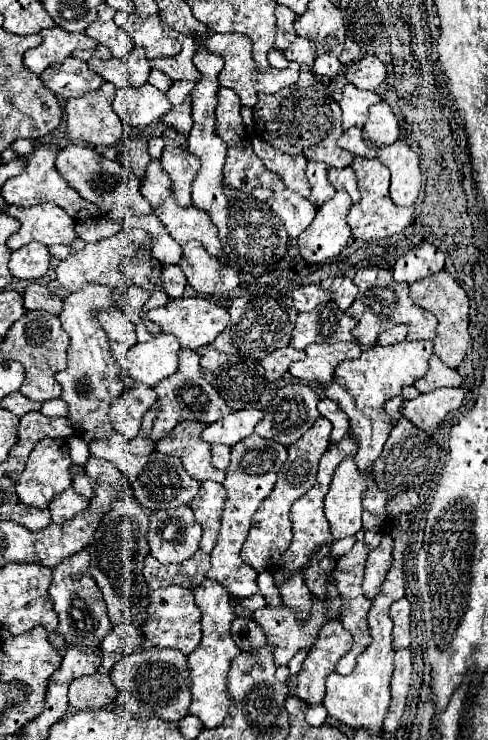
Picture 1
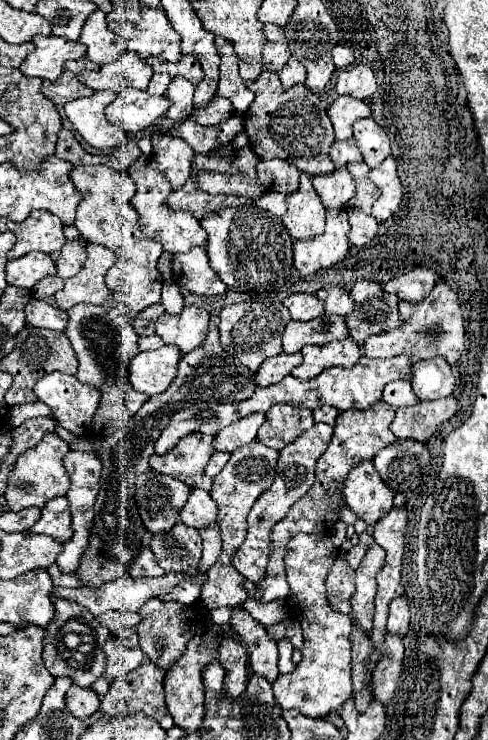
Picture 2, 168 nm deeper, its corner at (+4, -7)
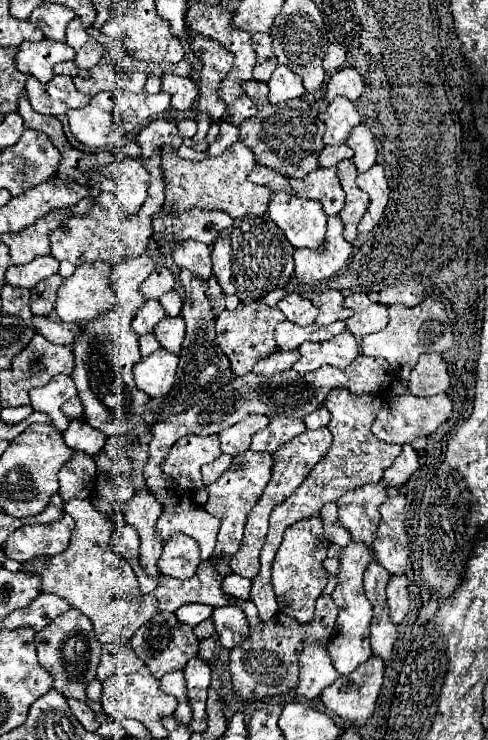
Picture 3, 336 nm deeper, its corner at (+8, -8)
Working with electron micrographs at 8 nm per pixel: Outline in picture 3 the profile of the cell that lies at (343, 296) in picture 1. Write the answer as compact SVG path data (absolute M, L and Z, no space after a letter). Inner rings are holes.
M328 290L323 292L313 301L318 308L318 326L328 326L332 322L346 322L350 318L350 310L344 308L344 296L338 290Z

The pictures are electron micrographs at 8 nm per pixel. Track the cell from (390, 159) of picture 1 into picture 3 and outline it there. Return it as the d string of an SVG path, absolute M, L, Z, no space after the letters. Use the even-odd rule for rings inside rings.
M378 162L368 172L360 174L356 178L356 184L360 190L364 190L370 196L370 206L362 216L362 220L358 222L358 234L366 234L380 222L390 198L390 188L388 188L386 172Z

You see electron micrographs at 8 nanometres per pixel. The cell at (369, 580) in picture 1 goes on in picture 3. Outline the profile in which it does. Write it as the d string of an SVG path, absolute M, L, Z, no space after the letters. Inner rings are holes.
M350 542L348 546L342 548L342 552L338 556L338 560L340 560L338 586L332 592L332 600L338 606L338 620L334 626L334 636L328 644L328 652L340 674L354 672L356 666L360 666L362 662L366 662L372 656L370 630L368 630L370 620L372 620L372 604L366 600L364 590L362 590L362 576L364 576L364 570L366 570L366 564L370 562L370 558L372 558L370 548L366 548L366 544L362 544L362 542Z

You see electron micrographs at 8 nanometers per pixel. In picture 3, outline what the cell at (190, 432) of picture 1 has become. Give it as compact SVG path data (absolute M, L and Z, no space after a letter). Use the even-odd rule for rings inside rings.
M184 436L180 438L168 452L168 458L162 462L164 474L168 474L180 488L184 490L200 490L204 488L204 482L200 482L200 468L212 460L216 460L222 454L218 436Z

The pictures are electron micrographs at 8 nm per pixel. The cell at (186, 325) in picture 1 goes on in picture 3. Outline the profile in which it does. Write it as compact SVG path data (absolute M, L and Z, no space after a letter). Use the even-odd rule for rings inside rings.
M166 316L164 320L160 320L154 326L152 334L156 336L156 340L160 342L162 348L178 354L180 352L180 344L184 340L184 320L180 316L176 316L176 318Z

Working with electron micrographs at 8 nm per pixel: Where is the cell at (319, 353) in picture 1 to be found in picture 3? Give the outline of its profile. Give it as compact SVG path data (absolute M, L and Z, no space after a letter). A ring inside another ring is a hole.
M344 330L326 342L304 342L298 352L300 360L292 366L296 372L312 372L324 364L346 368L358 356L358 342L350 330Z

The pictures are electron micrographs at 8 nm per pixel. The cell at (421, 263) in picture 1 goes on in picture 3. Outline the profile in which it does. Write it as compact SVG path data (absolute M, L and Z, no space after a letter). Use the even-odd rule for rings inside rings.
M408 280L400 286L394 288L384 288L378 294L378 302L384 306L392 306L392 304L402 304L406 308L418 306L424 300L424 286L416 280Z

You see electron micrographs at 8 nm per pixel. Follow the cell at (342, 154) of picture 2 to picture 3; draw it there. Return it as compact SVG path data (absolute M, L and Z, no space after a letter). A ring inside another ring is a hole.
M324 146L322 152L318 154L318 164L322 168L334 168L340 160L344 158L352 158L354 152L348 146Z

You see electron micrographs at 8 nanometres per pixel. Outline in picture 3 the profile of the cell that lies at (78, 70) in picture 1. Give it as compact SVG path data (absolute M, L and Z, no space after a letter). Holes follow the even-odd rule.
M54 76L46 84L40 84L38 80L28 78L26 92L36 112L52 114L52 116L62 116L68 110L82 108L90 102L90 96L80 94L74 88L74 82L70 76Z

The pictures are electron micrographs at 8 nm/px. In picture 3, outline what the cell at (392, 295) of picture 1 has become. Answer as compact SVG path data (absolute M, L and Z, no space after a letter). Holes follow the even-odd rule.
M350 294L344 300L344 306L354 310L352 318L346 322L348 330L360 340L366 334L380 332L388 324L388 310L378 302L370 302L366 294Z

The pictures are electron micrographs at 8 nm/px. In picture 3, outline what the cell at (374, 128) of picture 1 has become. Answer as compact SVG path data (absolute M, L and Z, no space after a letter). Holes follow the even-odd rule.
M358 124L352 128L350 136L346 138L346 146L354 150L352 160L356 164L358 174L366 172L376 162L376 140L374 140L370 128L366 128L364 124Z

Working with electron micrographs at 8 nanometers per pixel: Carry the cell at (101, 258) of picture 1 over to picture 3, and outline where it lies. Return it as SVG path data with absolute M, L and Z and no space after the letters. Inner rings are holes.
M92 262L78 266L76 272L66 278L62 288L58 290L56 314L60 316L60 320L72 324L86 324L98 318L100 314L110 312L110 308L118 308L118 296L114 296L114 286L110 284L110 272L114 270L108 262Z

